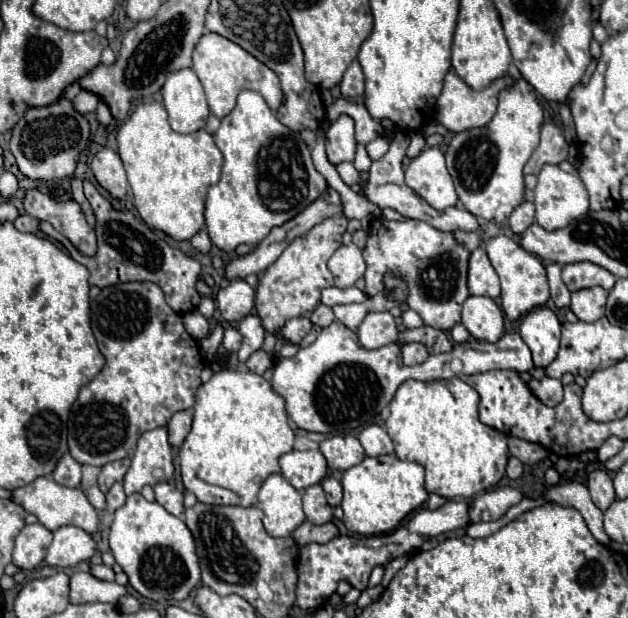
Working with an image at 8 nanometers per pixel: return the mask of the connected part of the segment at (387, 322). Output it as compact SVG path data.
M368 313L356 333L366 349L398 343L398 327L390 313Z

